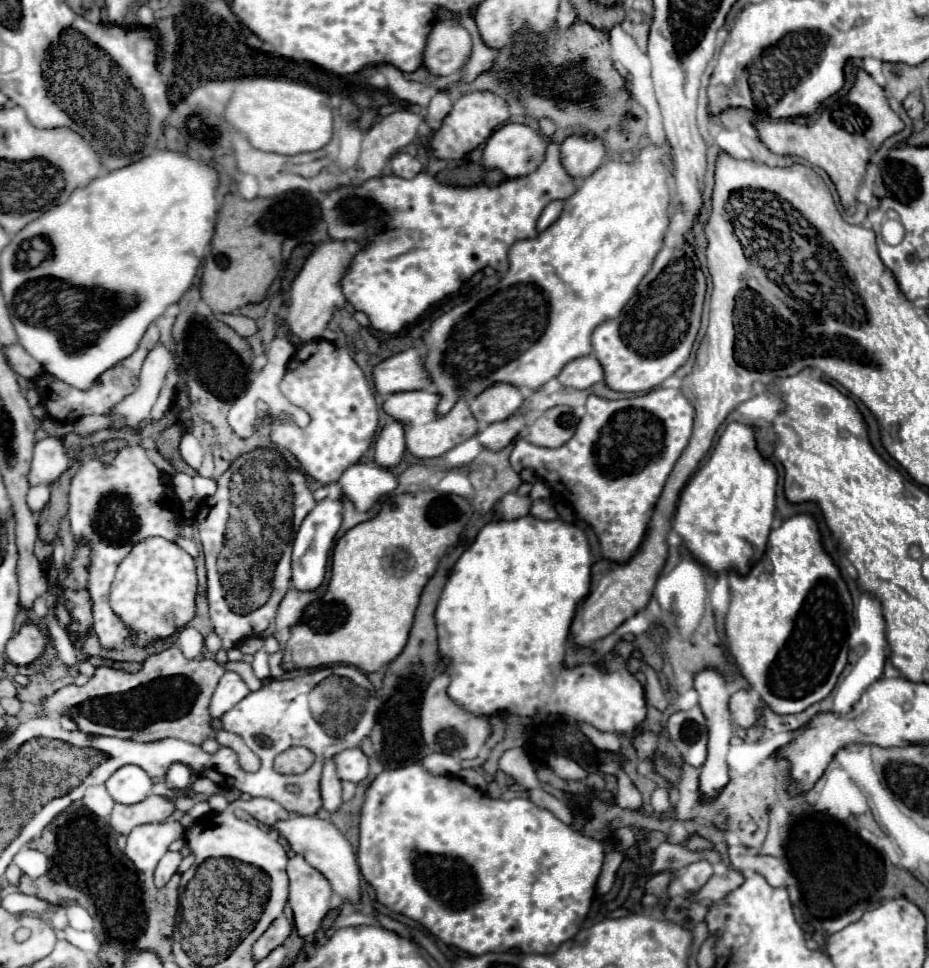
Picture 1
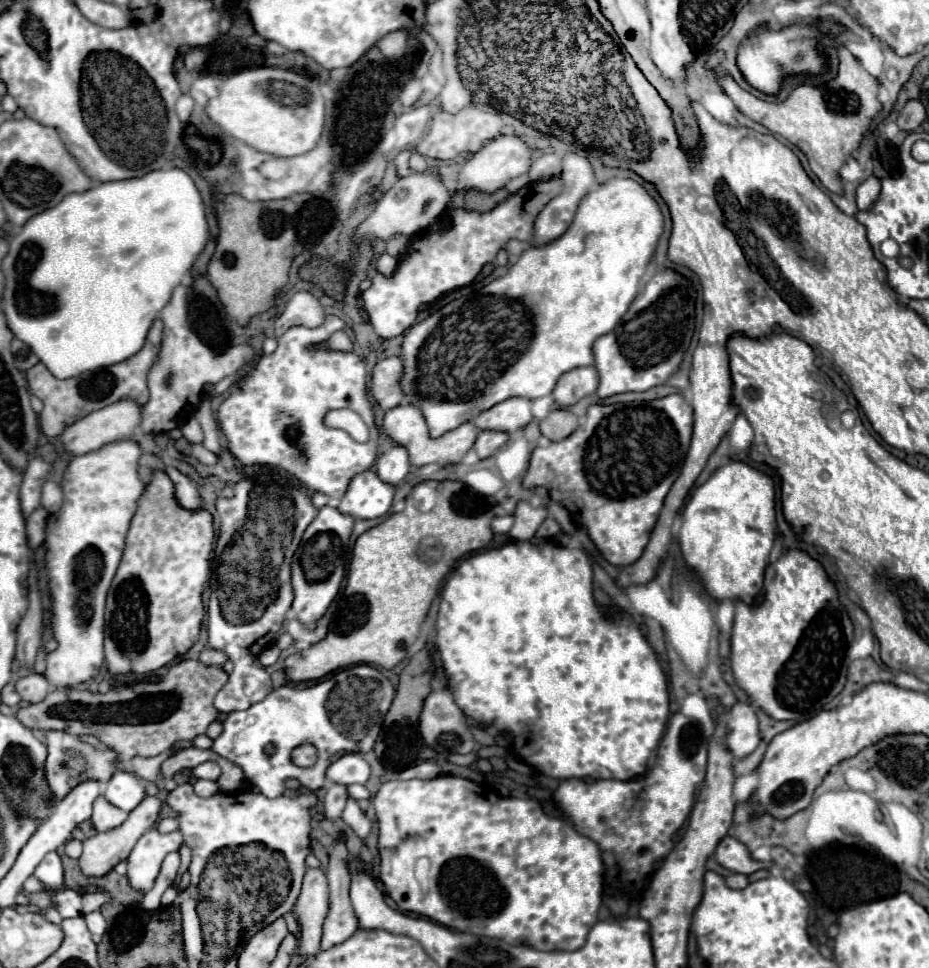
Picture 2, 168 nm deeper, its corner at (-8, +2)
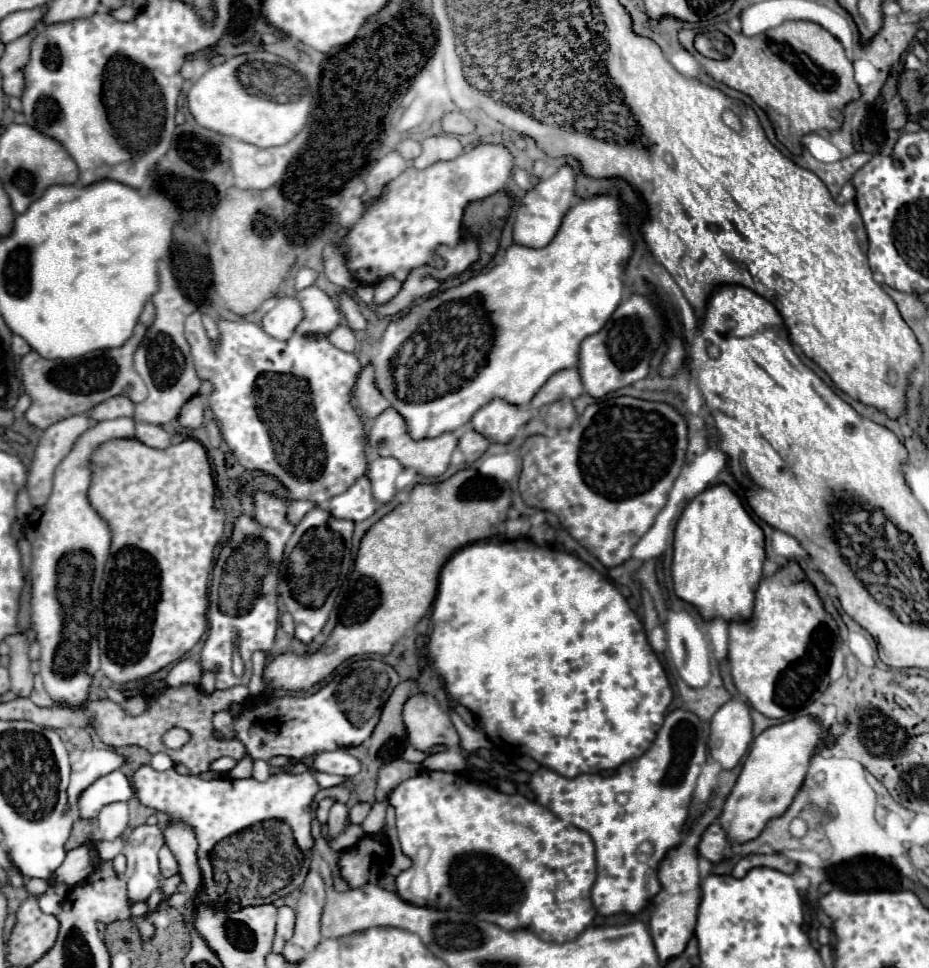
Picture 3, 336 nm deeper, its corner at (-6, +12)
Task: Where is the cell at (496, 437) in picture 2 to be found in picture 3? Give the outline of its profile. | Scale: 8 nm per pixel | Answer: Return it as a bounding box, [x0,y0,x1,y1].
[457,429,489,463]

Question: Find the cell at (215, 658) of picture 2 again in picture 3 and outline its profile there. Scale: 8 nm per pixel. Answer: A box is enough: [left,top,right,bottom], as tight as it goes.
[167,659,201,687]

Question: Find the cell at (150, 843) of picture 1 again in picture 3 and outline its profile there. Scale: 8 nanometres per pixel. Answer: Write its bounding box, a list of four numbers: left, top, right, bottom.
[123,825,181,903]

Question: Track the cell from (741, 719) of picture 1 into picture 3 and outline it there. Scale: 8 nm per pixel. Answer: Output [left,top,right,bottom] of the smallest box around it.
[709,701,753,769]

